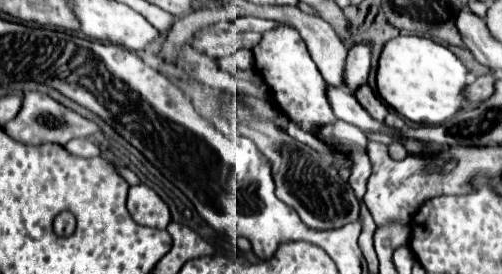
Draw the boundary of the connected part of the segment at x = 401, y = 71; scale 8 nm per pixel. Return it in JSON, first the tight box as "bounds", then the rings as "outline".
{"bounds":[377,35,467,125],"outline":[[[399,35],[387,41],[377,65],[377,91],[381,99],[399,115],[413,123],[437,125],[453,117],[463,103],[463,87],[467,85],[467,67],[443,45],[427,37]]]}

